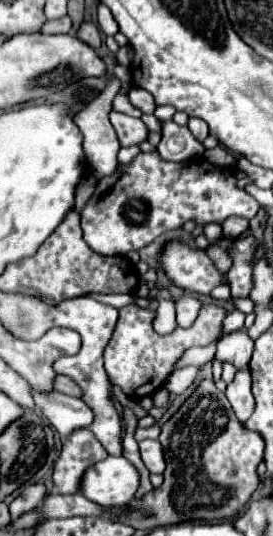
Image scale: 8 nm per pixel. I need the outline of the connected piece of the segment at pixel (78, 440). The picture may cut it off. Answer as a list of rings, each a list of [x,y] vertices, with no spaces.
[[[85,429],[67,435],[67,439],[63,439],[59,459],[55,461],[55,471],[53,471],[55,489],[59,493],[79,491],[85,465],[103,461],[105,457],[107,451],[99,449],[99,443],[93,437],[85,437]]]

